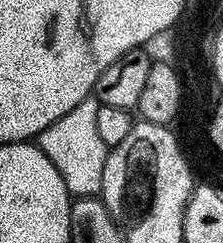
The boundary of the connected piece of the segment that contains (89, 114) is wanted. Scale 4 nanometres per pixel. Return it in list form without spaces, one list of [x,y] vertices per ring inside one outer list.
[[[89,96],[77,104],[77,108],[69,108],[65,116],[53,120],[49,128],[45,128],[37,136],[37,145],[45,156],[49,156],[49,161],[53,163],[53,168],[57,168],[61,180],[65,180],[65,188],[75,198],[93,198],[103,193],[103,177],[105,176],[105,160],[109,153],[109,148],[105,140],[101,140],[100,131],[97,128],[97,112],[101,109],[98,98]]]

